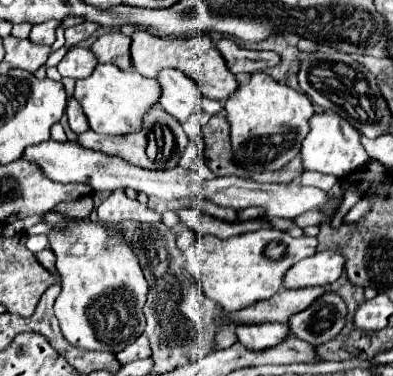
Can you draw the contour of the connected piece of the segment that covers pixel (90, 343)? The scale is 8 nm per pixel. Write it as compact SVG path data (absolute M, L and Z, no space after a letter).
M85 219L73 221L63 229L41 221L27 229L27 235L49 237L49 249L55 253L55 267L61 277L61 293L55 301L55 315L61 323L63 337L71 345L119 353L143 333L143 305L149 287L137 255L129 249L121 231Z

